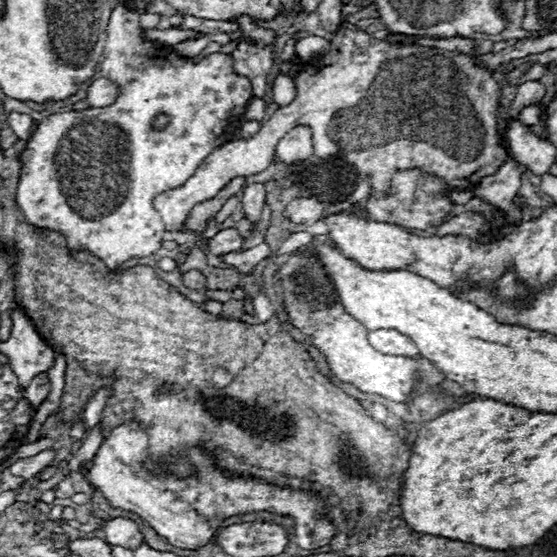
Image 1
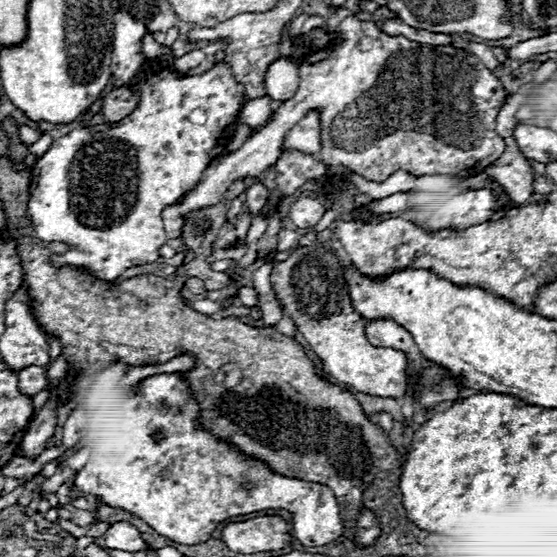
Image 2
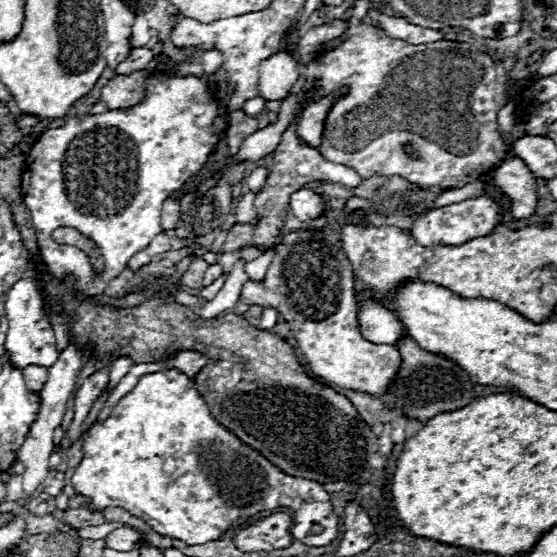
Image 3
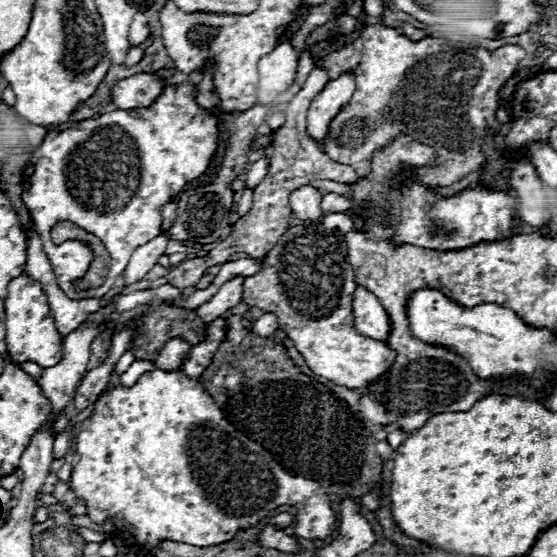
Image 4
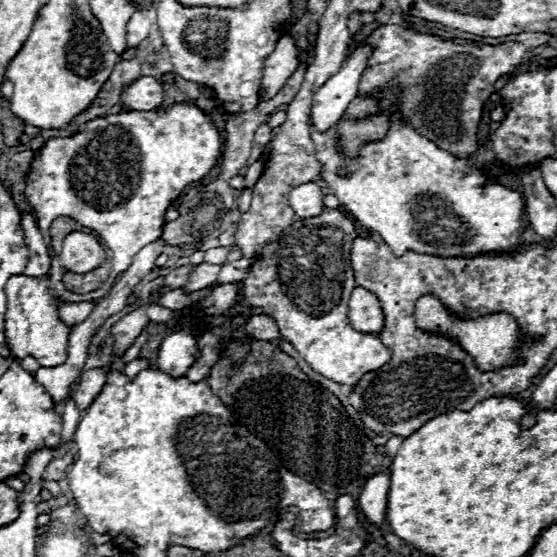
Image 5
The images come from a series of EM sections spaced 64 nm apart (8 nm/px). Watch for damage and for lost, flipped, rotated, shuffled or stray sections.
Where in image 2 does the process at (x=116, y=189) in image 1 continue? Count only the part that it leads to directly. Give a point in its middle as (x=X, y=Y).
(x=104, y=189)

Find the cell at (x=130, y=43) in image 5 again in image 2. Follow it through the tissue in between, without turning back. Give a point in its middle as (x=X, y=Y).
(x=150, y=48)

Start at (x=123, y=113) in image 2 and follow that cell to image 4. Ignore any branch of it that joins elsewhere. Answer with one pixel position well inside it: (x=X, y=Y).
(x=143, y=90)

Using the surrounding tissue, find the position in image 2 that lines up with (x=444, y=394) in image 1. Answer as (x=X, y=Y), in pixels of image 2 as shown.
(x=441, y=389)

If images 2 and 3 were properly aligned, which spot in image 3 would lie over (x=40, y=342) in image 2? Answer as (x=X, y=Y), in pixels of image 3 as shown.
(x=43, y=341)

